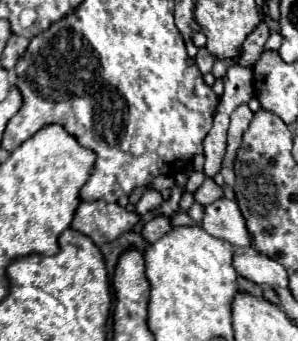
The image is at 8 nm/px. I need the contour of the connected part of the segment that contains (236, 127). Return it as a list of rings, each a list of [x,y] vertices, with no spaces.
[[[246,104],[238,106],[238,108],[234,110],[234,114],[230,116],[228,146],[226,146],[226,160],[228,160],[228,162],[234,160],[236,150],[238,150],[238,146],[240,146],[240,142],[242,142],[242,134],[246,132],[246,128],[248,128],[252,116],[254,116],[254,114],[252,114],[252,110],[250,110]]]

